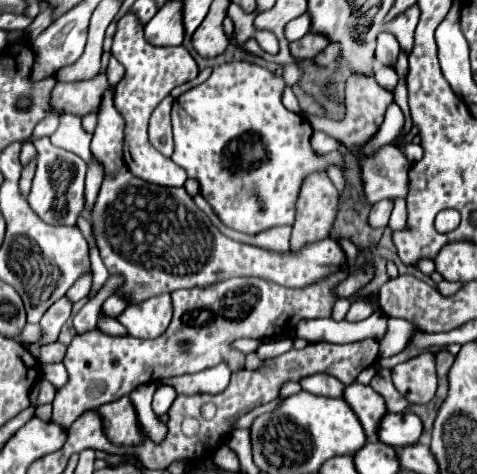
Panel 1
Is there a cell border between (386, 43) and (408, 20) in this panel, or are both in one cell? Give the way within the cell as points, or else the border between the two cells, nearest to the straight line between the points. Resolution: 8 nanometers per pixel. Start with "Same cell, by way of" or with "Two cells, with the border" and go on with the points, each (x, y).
Two cells, with the border (383, 30), (390, 32), (391, 34), (393, 34), (393, 36), (395, 36), (395, 38), (397, 38), (397, 42), (401, 47), (401, 51)

